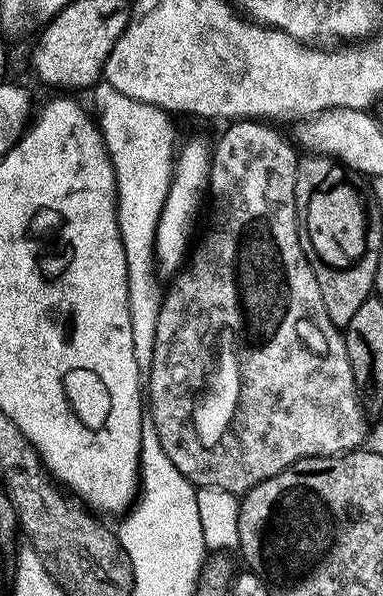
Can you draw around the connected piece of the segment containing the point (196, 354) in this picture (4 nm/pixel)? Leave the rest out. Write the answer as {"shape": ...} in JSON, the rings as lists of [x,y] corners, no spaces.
{"shape":[[[252,118],[252,119],[249,119],[249,120],[236,120],[236,121],[234,121],[234,122],[231,122],[231,123],[228,123],[228,124],[227,124],[227,125],[226,125],[226,127],[224,127],[224,128],[227,128],[227,129],[225,129],[225,130],[224,130],[224,132],[223,132],[223,133],[221,133],[221,134],[220,134],[220,136],[219,136],[219,141],[217,141],[217,142],[216,142],[216,144],[215,144],[215,148],[214,148],[214,144],[213,144],[213,151],[212,151],[212,152],[211,152],[211,153],[210,153],[210,156],[209,156],[209,204],[210,204],[210,200],[211,200],[211,221],[209,221],[209,222],[208,222],[208,224],[207,224],[207,233],[205,233],[205,234],[204,234],[204,236],[203,236],[203,241],[201,241],[201,242],[200,242],[200,244],[199,244],[199,245],[197,245],[197,244],[198,244],[198,243],[196,243],[196,244],[195,244],[195,245],[194,245],[194,247],[192,247],[192,248],[191,248],[191,249],[190,249],[190,252],[189,252],[189,255],[188,255],[188,256],[187,256],[187,257],[186,257],[186,260],[185,260],[185,263],[184,263],[184,264],[183,264],[183,265],[182,265],[182,267],[180,267],[180,269],[179,269],[179,271],[178,271],[178,272],[176,272],[176,273],[174,273],[174,276],[173,276],[173,279],[172,279],[172,280],[175,280],[175,281],[173,281],[173,282],[172,282],[172,284],[171,284],[171,285],[169,285],[169,286],[168,286],[168,288],[167,288],[167,293],[165,293],[165,294],[164,294],[164,295],[163,295],[163,293],[162,293],[162,296],[161,296],[161,299],[160,299],[160,301],[159,301],[159,313],[158,313],[158,314],[157,314],[157,330],[156,330],[156,331],[155,331],[155,341],[154,341],[154,342],[153,342],[153,362],[152,362],[152,363],[151,363],[151,369],[149,369],[149,370],[148,370],[148,372],[147,372],[147,373],[146,373],[146,374],[145,374],[145,404],[146,404],[146,407],[147,407],[147,408],[148,408],[148,409],[149,409],[149,424],[150,424],[150,427],[152,427],[152,428],[154,428],[154,430],[155,430],[155,433],[156,433],[156,434],[157,434],[157,438],[158,438],[158,439],[159,439],[159,441],[160,441],[160,442],[161,442],[161,450],[165,450],[165,454],[166,454],[166,455],[167,455],[167,457],[168,457],[168,458],[169,458],[169,462],[173,462],[173,466],[177,466],[177,470],[181,470],[181,474],[185,474],[185,478],[186,478],[186,479],[187,479],[187,481],[188,481],[188,482],[190,482],[190,484],[193,484],[193,485],[195,485],[195,487],[196,487],[196,489],[200,489],[200,488],[220,488],[220,489],[221,489],[221,490],[223,490],[223,491],[225,491],[225,492],[233,492],[233,493],[236,493],[236,494],[242,494],[242,493],[245,493],[245,492],[248,492],[248,491],[249,491],[249,490],[250,490],[250,489],[251,489],[251,488],[252,488],[252,487],[253,487],[253,486],[257,486],[257,485],[258,485],[258,484],[260,484],[260,483],[261,483],[261,482],[265,482],[265,481],[266,481],[266,480],[268,480],[268,479],[269,479],[269,478],[273,478],[273,474],[281,474],[281,470],[285,470],[285,469],[286,469],[286,468],[288,468],[288,467],[289,467],[289,465],[290,465],[290,464],[296,464],[296,462],[297,462],[297,461],[298,461],[298,460],[304,460],[304,459],[305,459],[305,458],[309,458],[309,457],[310,457],[310,456],[342,456],[342,455],[343,455],[343,453],[345,453],[345,452],[354,452],[354,451],[356,451],[356,450],[359,450],[359,449],[362,449],[362,448],[363,448],[363,447],[364,447],[364,444],[363,444],[363,439],[365,439],[365,438],[366,438],[366,436],[367,436],[367,420],[366,420],[366,418],[365,418],[365,417],[363,417],[363,408],[362,408],[362,406],[361,406],[361,405],[359,405],[359,403],[361,403],[361,397],[360,397],[360,395],[359,395],[359,393],[358,393],[358,391],[357,391],[357,389],[356,389],[356,387],[355,387],[355,379],[354,379],[354,378],[353,378],[353,370],[352,370],[352,369],[351,369],[351,367],[350,367],[350,366],[349,366],[349,354],[348,354],[348,353],[347,353],[347,347],[346,347],[346,346],[345,346],[345,342],[344,342],[344,341],[343,341],[343,332],[342,332],[342,331],[340,331],[340,329],[338,329],[338,328],[336,328],[336,327],[335,327],[335,324],[334,324],[334,323],[333,323],[333,322],[329,322],[329,314],[325,314],[325,302],[324,302],[324,301],[323,301],[323,299],[322,299],[322,298],[321,298],[321,290],[320,290],[320,289],[319,289],[319,287],[318,287],[318,286],[317,286],[317,278],[316,278],[316,277],[315,277],[315,275],[314,275],[314,274],[313,274],[313,270],[312,270],[312,269],[311,269],[311,264],[310,264],[310,263],[309,263],[309,261],[307,261],[307,256],[306,256],[306,254],[305,254],[305,253],[304,253],[304,252],[303,252],[303,241],[302,241],[302,239],[301,239],[301,233],[300,233],[300,231],[299,231],[299,222],[298,222],[298,219],[297,219],[297,209],[296,209],[296,207],[295,207],[295,198],[294,198],[294,188],[295,188],[295,165],[296,165],[296,163],[297,163],[297,155],[296,155],[296,156],[295,156],[295,152],[296,152],[296,149],[295,149],[295,148],[294,148],[294,147],[292,147],[292,145],[291,145],[291,144],[290,144],[290,143],[289,143],[289,140],[288,140],[288,144],[289,144],[289,145],[287,145],[287,140],[286,140],[286,138],[285,138],[285,137],[283,137],[283,136],[282,136],[282,134],[281,134],[281,133],[279,133],[279,132],[274,132],[274,130],[273,130],[273,129],[271,129],[271,128],[270,128],[270,127],[271,127],[271,128],[274,128],[274,127],[272,127],[272,125],[271,125],[271,124],[270,124],[270,123],[267,123],[267,122],[260,122],[260,121],[259,121],[259,120],[258,120],[258,119],[255,119],[255,118]]]}

